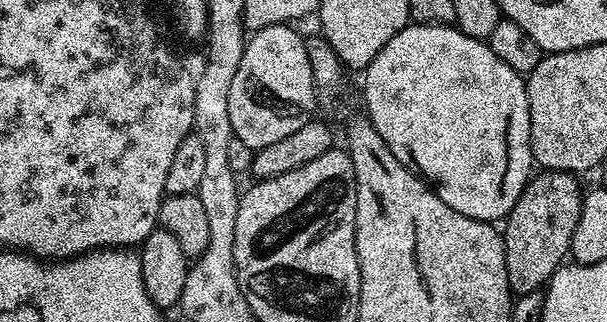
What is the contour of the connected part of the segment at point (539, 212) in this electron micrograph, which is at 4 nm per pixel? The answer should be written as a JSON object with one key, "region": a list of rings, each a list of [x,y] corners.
{"region":[[[544,170],[539,174],[529,179],[502,224],[506,278],[516,296],[540,292],[557,268],[565,263],[584,205],[585,193],[580,192],[580,184],[576,181],[579,179],[573,173]]]}

